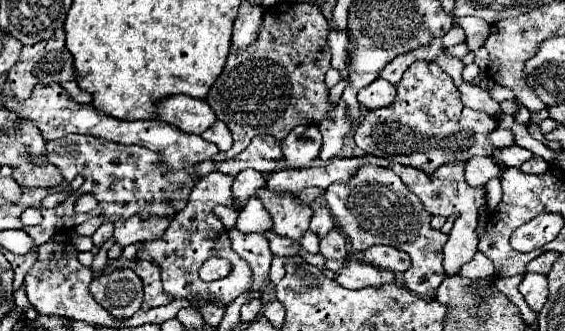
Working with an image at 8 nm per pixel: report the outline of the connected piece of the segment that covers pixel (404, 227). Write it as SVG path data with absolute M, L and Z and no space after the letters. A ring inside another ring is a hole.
M364 165L360 167L358 175L352 181L342 185L342 193L346 191L346 203L342 205L328 205L336 225L346 235L354 251L364 251L370 245L382 243L402 249L410 255L412 265L404 273L404 285L416 295L428 295L438 289L444 281L444 267L442 267L442 247L448 241L448 235L442 231L434 231L430 227L432 215L424 209L420 199L404 187L400 177L384 167L378 165ZM354 187L362 187L362 191L352 191Z

